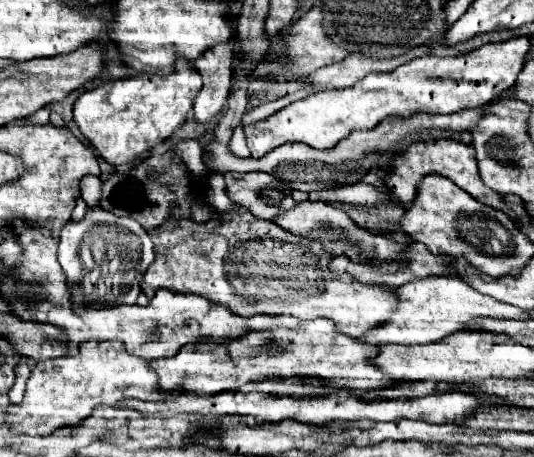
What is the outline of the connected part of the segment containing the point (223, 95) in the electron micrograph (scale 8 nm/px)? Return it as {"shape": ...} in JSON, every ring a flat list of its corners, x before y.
{"shape":[[212,46,194,62,202,76,202,90,194,98,194,116,198,122,210,122,226,104,232,80,234,46]]}

